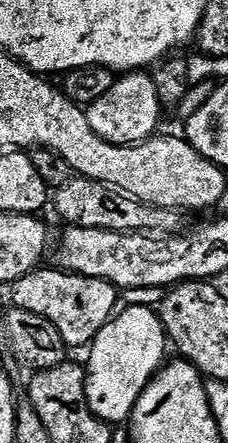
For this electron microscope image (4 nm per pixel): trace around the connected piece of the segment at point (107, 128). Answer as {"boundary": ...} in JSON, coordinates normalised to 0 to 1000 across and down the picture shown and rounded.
{"boundary":[[[566,163],[518,174],[500,183],[496,196],[439,226],[404,230],[382,242],[382,255],[399,289],[452,316],[469,316],[509,330],[592,330],[610,321],[649,321],[658,312],[693,300],[689,282],[706,275],[715,242],[667,174],[636,163]]]}

